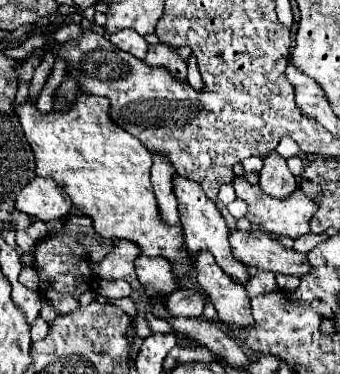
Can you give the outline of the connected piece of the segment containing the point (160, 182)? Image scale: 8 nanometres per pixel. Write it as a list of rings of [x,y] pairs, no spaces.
[[[155,154],[153,168],[151,168],[151,182],[153,182],[153,192],[157,196],[157,202],[159,202],[161,216],[167,224],[179,224],[173,178],[175,178],[175,166],[169,162],[169,158]]]

